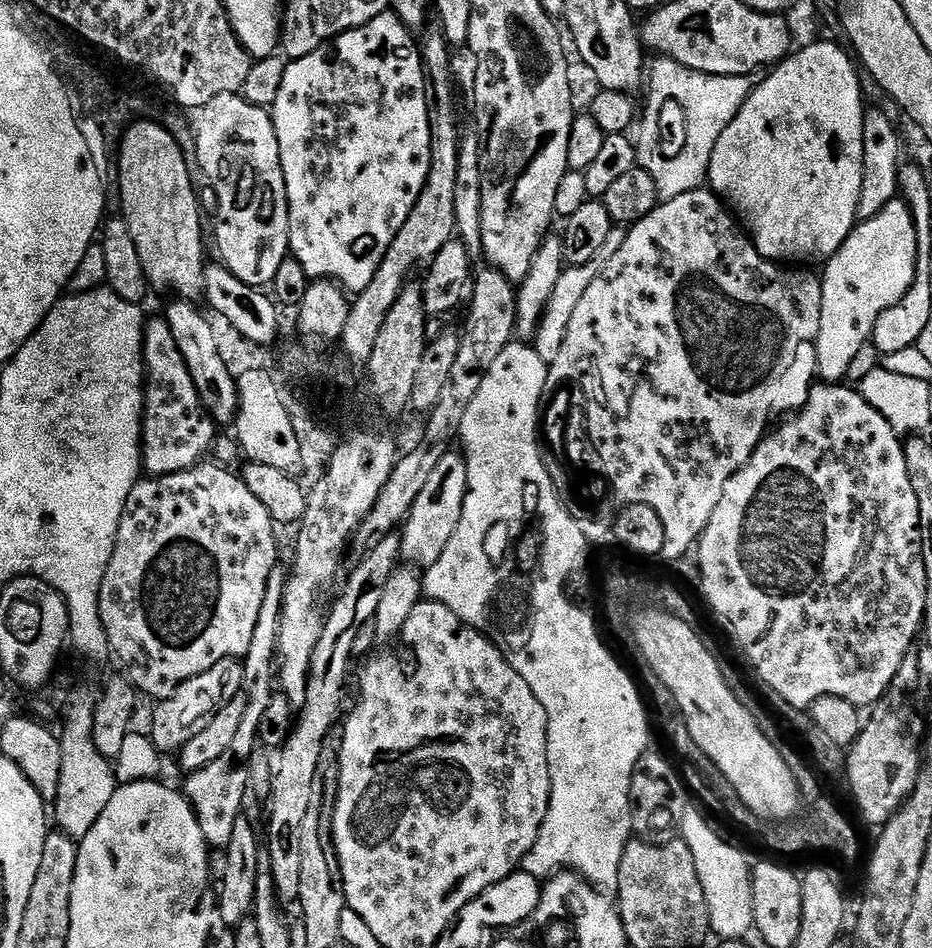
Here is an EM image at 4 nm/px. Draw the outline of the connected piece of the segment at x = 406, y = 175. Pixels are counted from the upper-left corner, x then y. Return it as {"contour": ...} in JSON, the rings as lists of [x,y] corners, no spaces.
{"contour":[[[389,10],[378,14],[368,24],[352,28],[318,50],[306,54],[306,58],[291,61],[285,67],[278,98],[274,98],[270,109],[274,134],[278,138],[282,174],[286,178],[291,259],[300,263],[301,270],[308,278],[335,281],[348,294],[359,294],[366,290],[366,286],[370,286],[374,270],[378,270],[390,242],[394,242],[394,234],[402,230],[402,222],[406,222],[410,210],[414,210],[414,202],[418,202],[418,194],[422,194],[422,186],[426,186],[426,178],[430,174],[430,118],[426,114],[424,62],[420,59],[417,37],[415,40],[412,36],[415,35],[397,18],[395,12]]]}

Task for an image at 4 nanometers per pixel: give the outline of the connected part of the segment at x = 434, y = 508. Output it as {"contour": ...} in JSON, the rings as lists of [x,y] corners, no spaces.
{"contour":[[[449,450],[440,459],[438,466],[434,466],[434,471],[430,474],[425,488],[422,489],[422,494],[418,494],[399,533],[400,555],[409,565],[427,566],[439,558],[448,537],[454,534],[454,530],[458,530],[458,522],[462,518],[462,506],[467,493],[466,462],[459,451]]]}

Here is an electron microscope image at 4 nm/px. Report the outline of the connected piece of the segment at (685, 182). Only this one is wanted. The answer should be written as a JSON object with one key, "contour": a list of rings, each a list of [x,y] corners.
{"contour":[[[656,56],[653,61],[646,76],[648,101],[642,104],[642,115],[635,129],[636,163],[650,174],[657,195],[664,200],[673,200],[687,192],[697,191],[707,181],[710,158],[714,154],[714,146],[718,146],[718,138],[722,138],[722,130],[726,130],[726,126],[734,122],[738,110],[742,110],[758,80],[755,75],[711,76],[705,72],[690,70],[668,56]]]}

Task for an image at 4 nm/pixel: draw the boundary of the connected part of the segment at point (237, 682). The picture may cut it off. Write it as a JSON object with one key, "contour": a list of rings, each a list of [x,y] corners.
{"contour":[[[239,659],[223,660],[210,670],[182,682],[177,688],[173,688],[172,696],[159,701],[152,712],[152,732],[150,739],[160,754],[172,752],[179,753],[194,734],[204,729],[205,721],[216,715],[220,705],[226,700],[233,700],[235,696],[241,695],[244,683],[244,665]]]}

